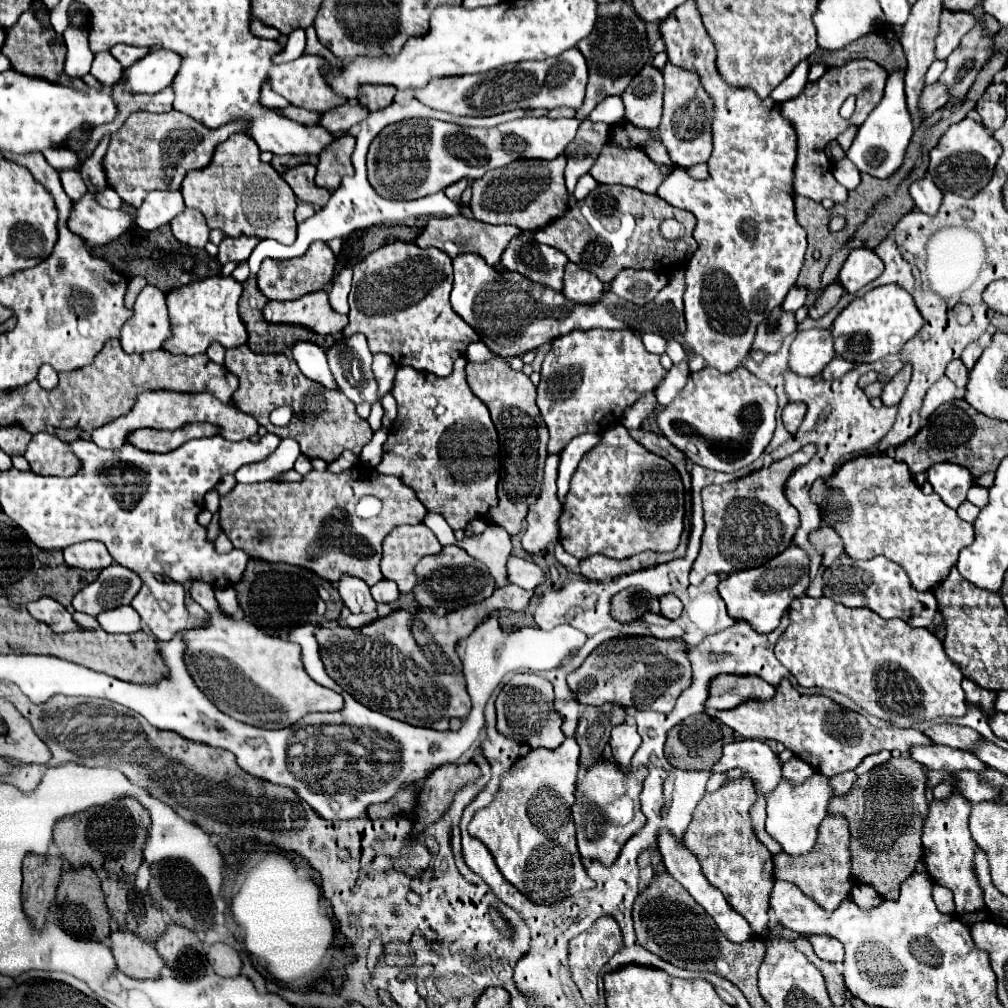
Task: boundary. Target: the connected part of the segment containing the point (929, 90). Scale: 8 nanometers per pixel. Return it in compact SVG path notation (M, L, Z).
M936 81L936 83L932 83L932 85L926 85L924 95L922 95L922 101L920 101L920 107L922 107L922 111L924 111L924 117L928 117L928 115L932 115L936 109L944 107L948 99L950 99L950 95L948 95L948 89L946 89L944 83Z

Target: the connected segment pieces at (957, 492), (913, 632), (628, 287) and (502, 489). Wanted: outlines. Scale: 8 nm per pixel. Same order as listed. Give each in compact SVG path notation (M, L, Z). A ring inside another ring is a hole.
M952 463L936 465L928 473L928 483L952 509L958 509L966 501L966 493L972 487L972 479L974 477L968 475L962 467L956 467Z
M802 595L798 609L790 609L790 627L776 643L778 661L788 667L802 687L826 687L854 699L864 711L888 719L894 727L908 729L922 719L932 719L938 715L964 715L966 697L960 687L964 675L952 659L944 653L942 641L928 629L914 629L900 619L880 619L874 611L860 607L850 609L828 597L808 597Z
M626 269L616 275L616 279L610 283L610 289L618 297L642 307L654 301L654 297L660 293L660 289L666 287L666 283L668 279L662 273L656 273L650 269L642 269L642 271Z
M494 357L484 363L466 363L468 385L476 397L480 397L496 425L500 437L500 461L502 461L502 477L498 481L498 505L490 507L484 519L492 525L504 527L510 535L520 533L522 521L528 513L528 507L538 499L542 491L544 479L544 461L548 457L548 429L540 417L536 405L536 387L530 377L522 371L514 371L508 361Z

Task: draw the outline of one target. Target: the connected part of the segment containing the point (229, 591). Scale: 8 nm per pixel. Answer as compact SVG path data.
M232 587L216 589L214 595L216 595L216 603L218 603L218 607L220 607L220 611L222 611L224 615L228 615L228 617L236 617L236 619L244 615L244 613L240 611L240 607L238 607L236 591L234 591Z

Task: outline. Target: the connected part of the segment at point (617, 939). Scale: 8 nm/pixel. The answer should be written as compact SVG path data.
M598 919L594 927L570 941L570 971L586 1003L598 999L598 971L620 951L622 933L614 919Z

